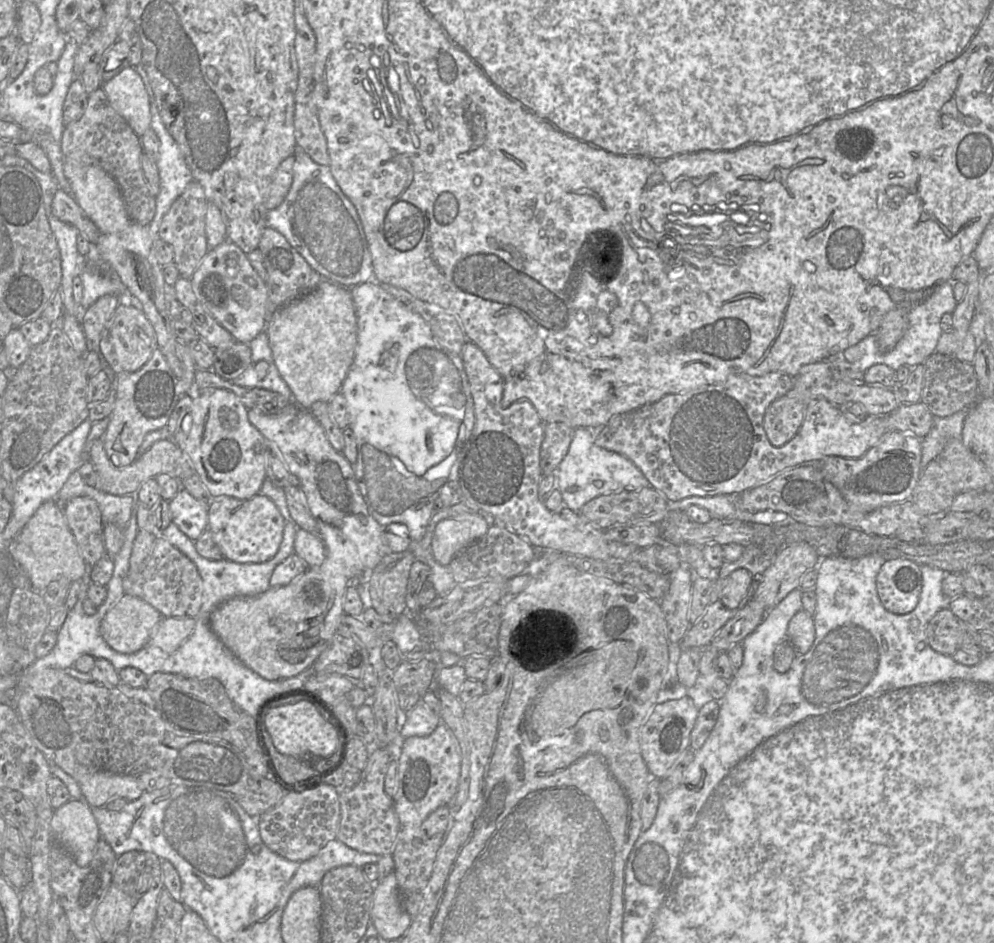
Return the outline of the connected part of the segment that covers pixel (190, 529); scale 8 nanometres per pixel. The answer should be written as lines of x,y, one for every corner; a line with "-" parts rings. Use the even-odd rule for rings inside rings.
180,489
169,501
174,523
189,539
196,541
207,530
208,508
192,497
185,489

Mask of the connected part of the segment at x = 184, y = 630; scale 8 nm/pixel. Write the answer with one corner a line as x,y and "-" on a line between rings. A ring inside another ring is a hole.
162,617
148,644
172,653
191,635
196,626
192,617

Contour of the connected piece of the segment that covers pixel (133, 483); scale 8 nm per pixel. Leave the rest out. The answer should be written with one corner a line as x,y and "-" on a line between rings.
100,438
95,440
90,446
90,461
98,475
97,489
116,496
136,494
142,483
154,479
160,474
167,474
177,480
184,480
195,474
193,464
189,457
175,443
169,440
155,442
130,465
116,467
107,457
103,439

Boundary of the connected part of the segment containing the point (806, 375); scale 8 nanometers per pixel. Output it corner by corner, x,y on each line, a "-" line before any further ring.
827,360
818,361
803,366
794,377
794,385
783,396
773,401
765,411
763,427
769,442
780,447
790,441
799,431
806,413
808,404
817,398
825,398
838,407
847,404
862,404
870,416
889,415
899,405
895,388
873,387
865,382
845,382
835,378

